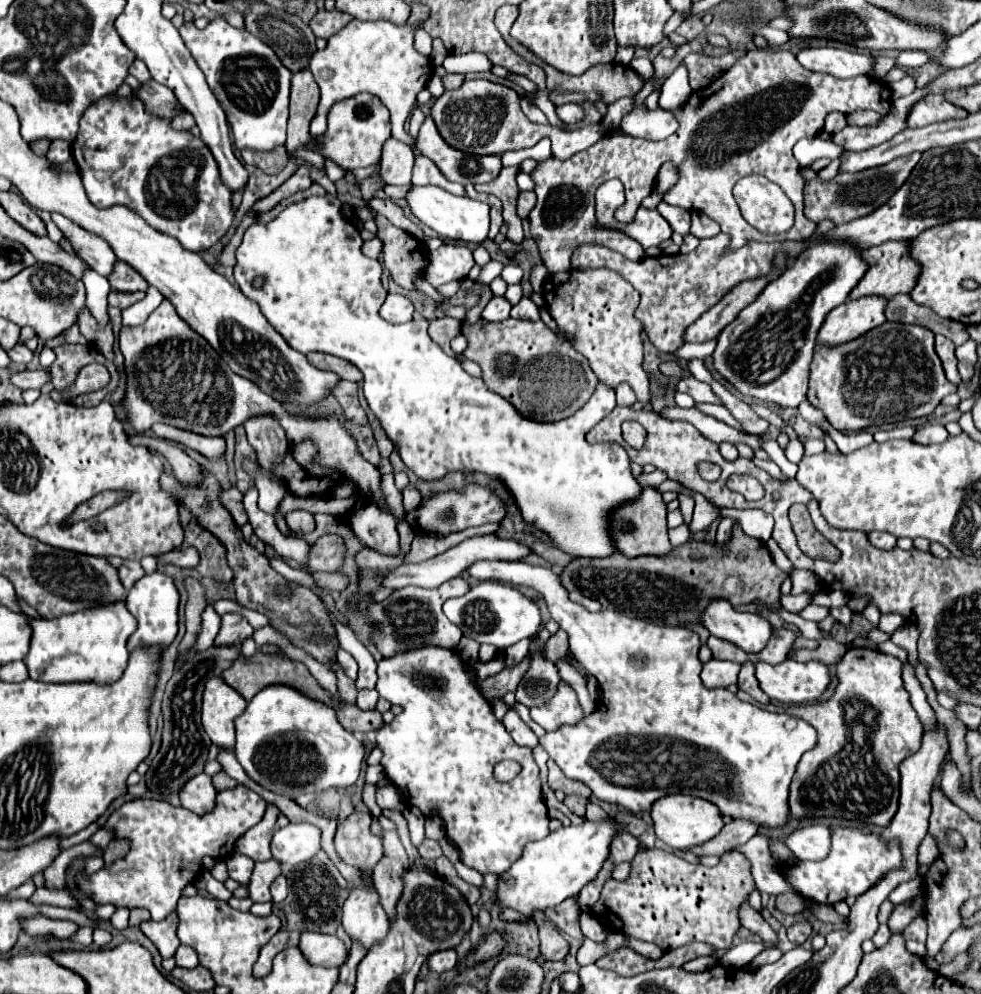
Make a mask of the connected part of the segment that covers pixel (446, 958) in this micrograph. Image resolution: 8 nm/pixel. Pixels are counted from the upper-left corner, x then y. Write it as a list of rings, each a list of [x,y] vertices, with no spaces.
[[[443,950],[443,952],[435,952],[429,960],[427,960],[427,968],[431,970],[431,972],[439,972],[439,974],[443,974],[443,972],[449,972],[449,970],[453,970],[455,968],[455,964],[457,964],[457,954],[455,954],[455,950]]]

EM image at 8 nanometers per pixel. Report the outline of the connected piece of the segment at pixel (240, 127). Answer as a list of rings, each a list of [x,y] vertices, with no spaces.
[[[223,18],[211,20],[203,30],[193,22],[185,22],[181,26],[181,38],[189,52],[195,54],[209,88],[225,108],[237,148],[263,152],[285,144],[291,72],[281,64],[279,56],[251,32],[233,28]]]

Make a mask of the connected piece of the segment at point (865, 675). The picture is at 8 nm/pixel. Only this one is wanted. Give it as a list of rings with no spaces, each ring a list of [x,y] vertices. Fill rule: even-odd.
[[[849,648],[837,664],[839,686],[831,700],[797,706],[763,706],[769,712],[797,716],[817,730],[817,744],[797,764],[789,808],[795,818],[841,816],[889,826],[899,802],[897,764],[921,746],[923,726],[897,674],[897,660],[869,648]]]

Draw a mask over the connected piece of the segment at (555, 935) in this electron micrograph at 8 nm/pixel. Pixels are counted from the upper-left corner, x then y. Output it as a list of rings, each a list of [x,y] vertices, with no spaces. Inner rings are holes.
[[[533,912],[535,920],[541,920],[541,954],[547,960],[561,960],[569,954],[569,942],[559,934],[555,924],[541,912]]]

